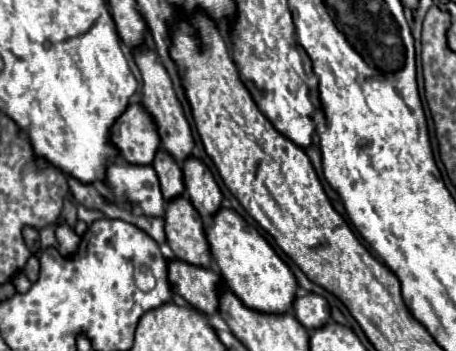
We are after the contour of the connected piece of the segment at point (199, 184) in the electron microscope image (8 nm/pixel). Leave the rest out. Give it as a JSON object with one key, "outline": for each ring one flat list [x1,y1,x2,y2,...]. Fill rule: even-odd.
{"outline":[[188,158,182,164,182,174,184,174,184,188,194,204,194,208,200,212,202,218,210,218,216,214,222,202,222,194,218,184,214,182,212,172,198,160,198,158]]}

